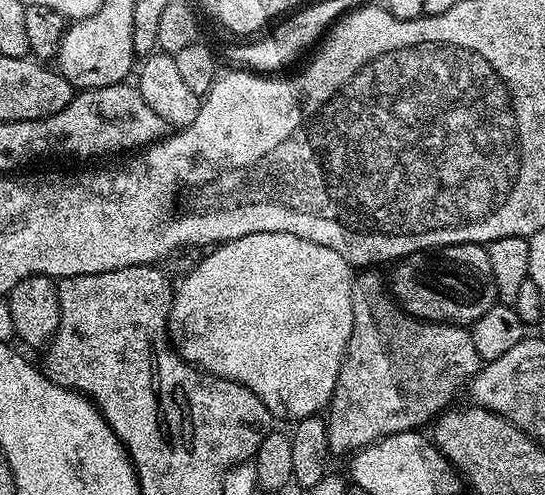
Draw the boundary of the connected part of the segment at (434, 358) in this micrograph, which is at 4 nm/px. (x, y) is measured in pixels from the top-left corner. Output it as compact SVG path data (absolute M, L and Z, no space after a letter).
M365 268L354 273L351 284L351 312L353 313L353 327L351 328L351 340L347 344L347 352L343 364L339 368L339 380L335 380L335 392L331 396L327 407L327 425L329 428L329 452L330 455L352 455L354 452L369 446L392 434L407 432L408 430L420 431L425 421L436 419L450 405L449 402L457 394L457 389L464 387L481 369L483 363L479 352L475 352L475 340L472 333L464 325L450 324L447 322L425 322L422 318L411 316L401 307L400 302L389 293L389 288L384 277L377 275L378 271L373 268Z

